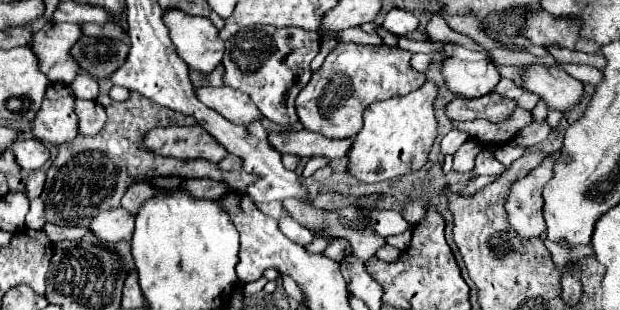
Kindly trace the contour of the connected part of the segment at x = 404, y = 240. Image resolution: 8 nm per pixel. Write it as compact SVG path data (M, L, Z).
M410 230L402 232L402 234L396 234L396 236L388 236L386 242L394 248L400 248L400 250L406 250L410 246Z

